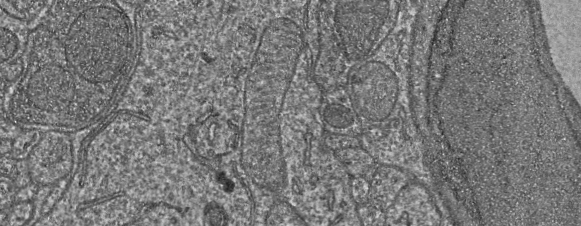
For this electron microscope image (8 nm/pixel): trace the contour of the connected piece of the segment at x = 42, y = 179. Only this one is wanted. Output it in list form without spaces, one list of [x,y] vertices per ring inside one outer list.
[[[48,131],[27,158],[31,182],[54,185],[72,169],[72,147],[68,133]]]

